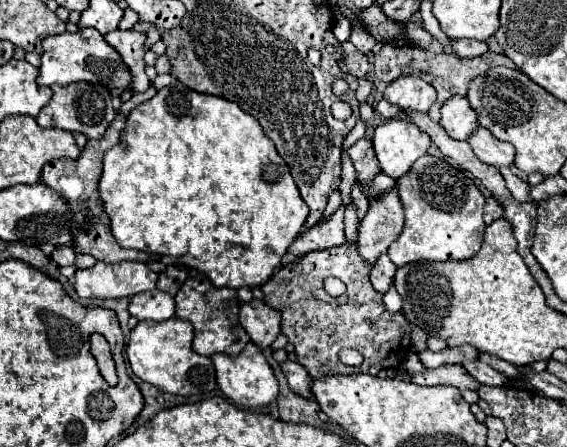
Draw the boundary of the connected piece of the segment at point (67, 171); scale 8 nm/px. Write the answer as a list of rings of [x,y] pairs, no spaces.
[[[119,115],[115,119],[115,123],[111,123],[111,127],[107,129],[107,135],[103,135],[101,141],[89,139],[87,147],[83,149],[79,159],[57,159],[53,163],[47,163],[43,167],[41,173],[41,183],[51,187],[53,191],[57,191],[61,197],[65,197],[67,207],[71,213],[81,213],[81,227],[77,227],[77,223],[73,223],[73,249],[77,253],[91,253],[93,257],[97,257],[99,261],[105,263],[115,263],[115,261],[151,261],[153,255],[143,253],[143,251],[135,251],[135,249],[123,249],[115,237],[111,235],[111,227],[109,227],[109,215],[105,211],[103,199],[99,195],[99,177],[101,177],[101,167],[103,167],[103,153],[107,147],[113,147],[115,143],[119,143],[121,131],[125,127],[125,117]]]

